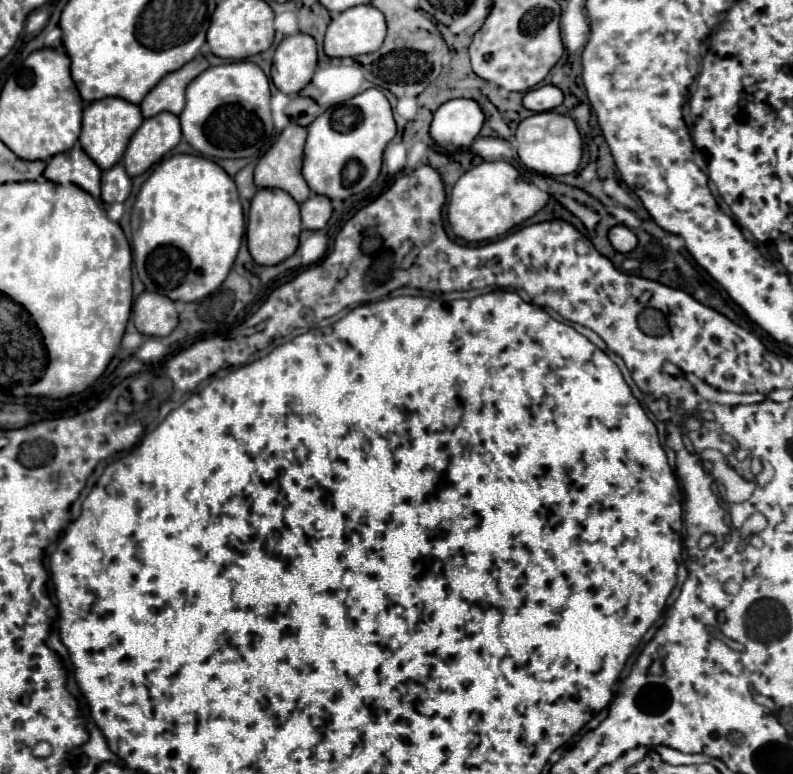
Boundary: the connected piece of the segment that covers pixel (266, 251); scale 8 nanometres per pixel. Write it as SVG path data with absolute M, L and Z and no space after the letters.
M259 189L251 201L249 217L247 217L247 247L257 265L269 267L291 257L299 245L301 233L301 217L299 205L285 193L283 189Z

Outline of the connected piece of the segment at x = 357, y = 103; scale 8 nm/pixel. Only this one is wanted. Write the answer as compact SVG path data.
M367 89L343 105L329 107L307 127L303 151L303 177L313 193L329 199L347 199L369 189L381 171L381 157L387 143L395 137L391 105L379 89Z

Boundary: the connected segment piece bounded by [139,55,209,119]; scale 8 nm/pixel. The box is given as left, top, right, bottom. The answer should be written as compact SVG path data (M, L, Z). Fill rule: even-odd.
M197 55L179 71L173 71L167 77L163 77L141 101L139 107L141 107L143 117L149 119L163 111L179 115L185 107L185 87L189 85L189 81L193 81L193 77L203 73L207 67L209 67L207 59L203 55Z

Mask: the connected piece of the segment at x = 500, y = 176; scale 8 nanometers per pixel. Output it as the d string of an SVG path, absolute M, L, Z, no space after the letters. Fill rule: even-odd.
M489 161L469 169L453 185L447 203L447 221L451 231L463 241L481 243L505 235L515 225L533 217L547 201L549 195L537 189L533 183L525 181L511 163Z

